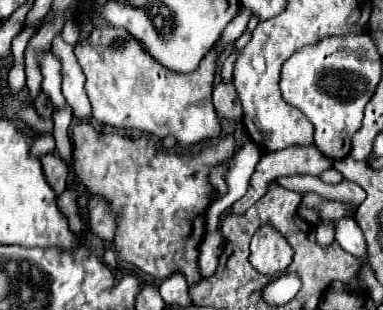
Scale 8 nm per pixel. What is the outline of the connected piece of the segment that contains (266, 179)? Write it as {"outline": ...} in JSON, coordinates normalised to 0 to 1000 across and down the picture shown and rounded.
{"outline":[[[820,468],[752,474],[715,494],[689,494],[668,532],[642,629],[621,642],[595,687],[637,687],[637,674],[658,668],[695,623],[700,597],[736,565],[836,565],[862,539],[867,519],[846,506]]]}

